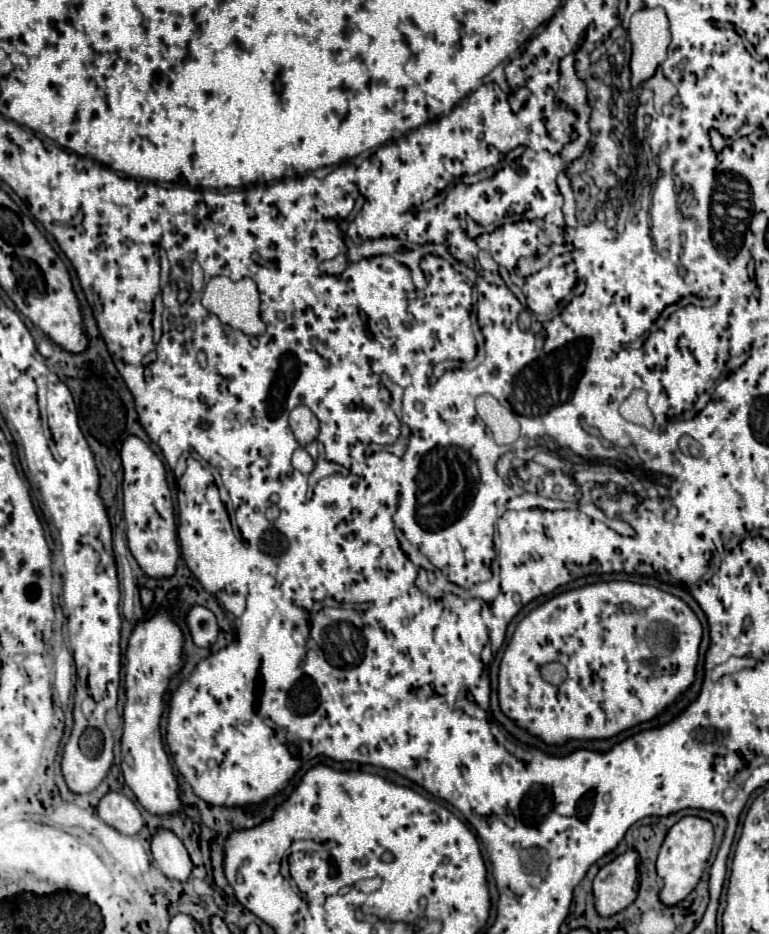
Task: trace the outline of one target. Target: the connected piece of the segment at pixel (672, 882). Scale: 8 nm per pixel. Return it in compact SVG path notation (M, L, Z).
M684 816L668 830L664 844L660 848L660 854L658 854L658 862L656 862L658 876L664 880L664 888L660 892L660 900L664 904L676 906L680 900L684 900L694 890L694 886L698 884L702 876L704 864L710 858L712 842L714 842L712 824L698 816Z

